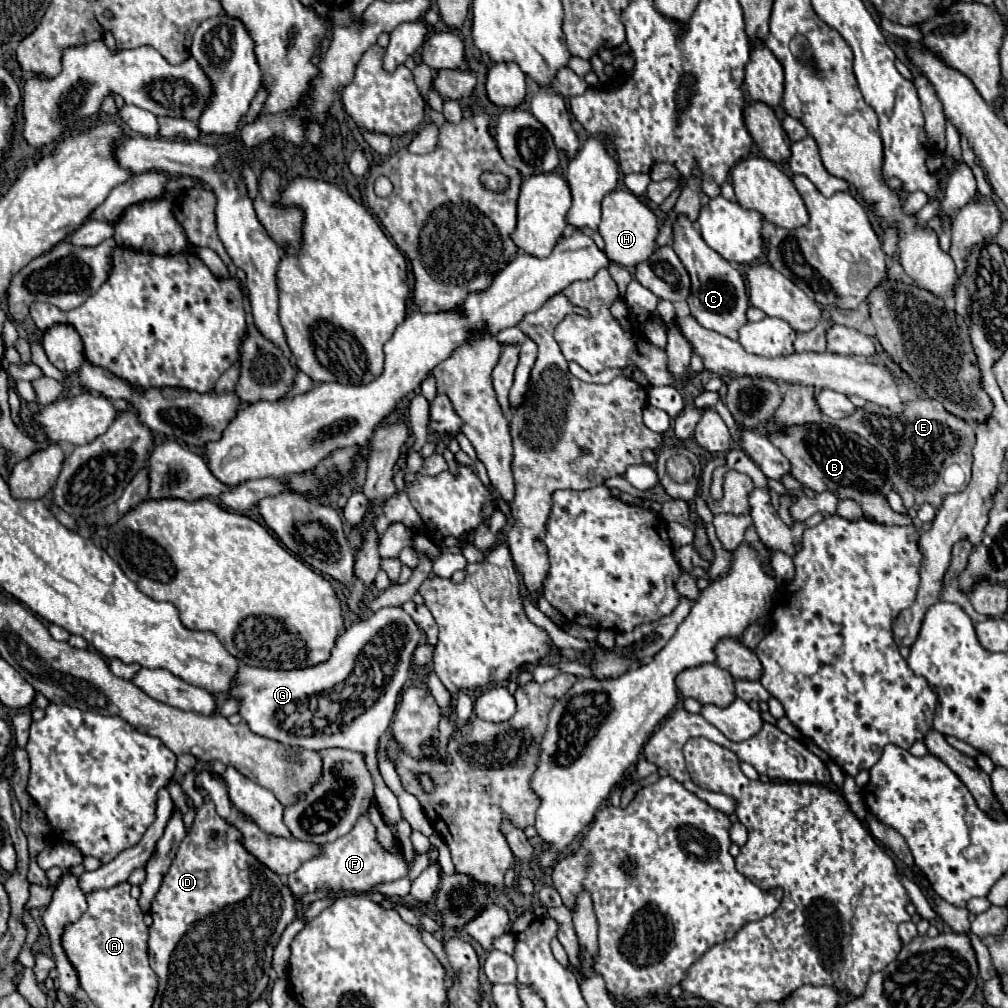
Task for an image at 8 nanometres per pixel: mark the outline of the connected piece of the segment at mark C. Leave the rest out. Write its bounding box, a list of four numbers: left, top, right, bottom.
[674,218,748,340]

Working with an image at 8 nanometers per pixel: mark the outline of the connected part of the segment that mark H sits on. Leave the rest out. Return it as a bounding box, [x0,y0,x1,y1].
[598,190,658,270]

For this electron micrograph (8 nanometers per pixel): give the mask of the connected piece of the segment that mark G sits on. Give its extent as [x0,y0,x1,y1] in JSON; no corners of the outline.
[230,606,422,825]

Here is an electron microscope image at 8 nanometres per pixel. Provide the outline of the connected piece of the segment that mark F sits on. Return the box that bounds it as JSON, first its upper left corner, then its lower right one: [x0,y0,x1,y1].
[288,814,410,894]

